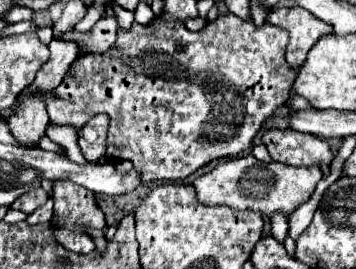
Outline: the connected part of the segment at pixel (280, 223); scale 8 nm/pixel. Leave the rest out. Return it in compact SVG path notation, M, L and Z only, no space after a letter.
M277 214L277 218L271 218L271 230L273 230L273 236L275 236L279 242L285 242L287 232L289 232L289 222L287 222L287 218L281 218L281 214Z

